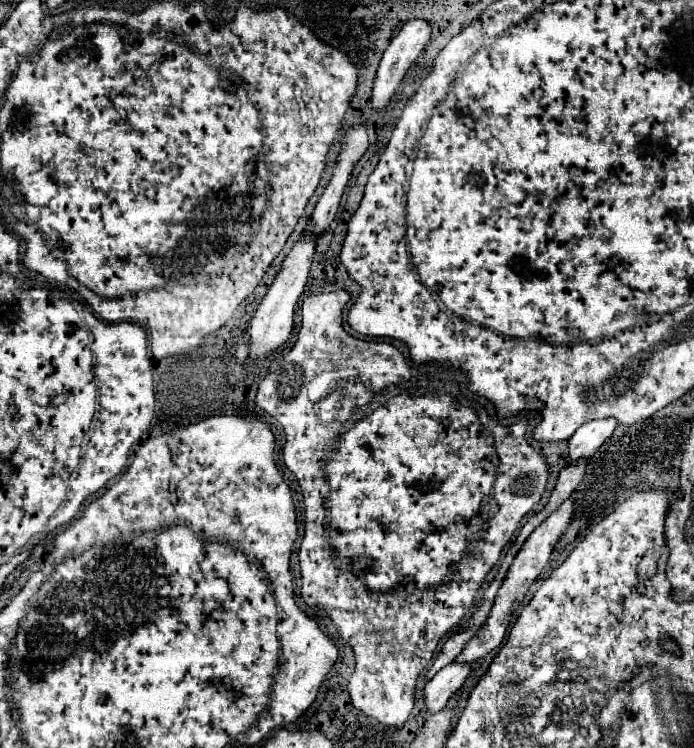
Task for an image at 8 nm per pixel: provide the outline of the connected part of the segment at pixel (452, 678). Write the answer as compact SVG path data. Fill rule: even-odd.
M448 664L436 672L426 684L426 706L428 714L438 712L450 700L450 696L464 684L470 674L470 664Z

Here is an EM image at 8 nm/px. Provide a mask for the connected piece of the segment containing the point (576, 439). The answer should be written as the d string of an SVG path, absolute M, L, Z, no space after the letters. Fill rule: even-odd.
M616 418L590 420L582 424L570 438L570 462L576 462L578 458L590 458L612 436L616 426Z

